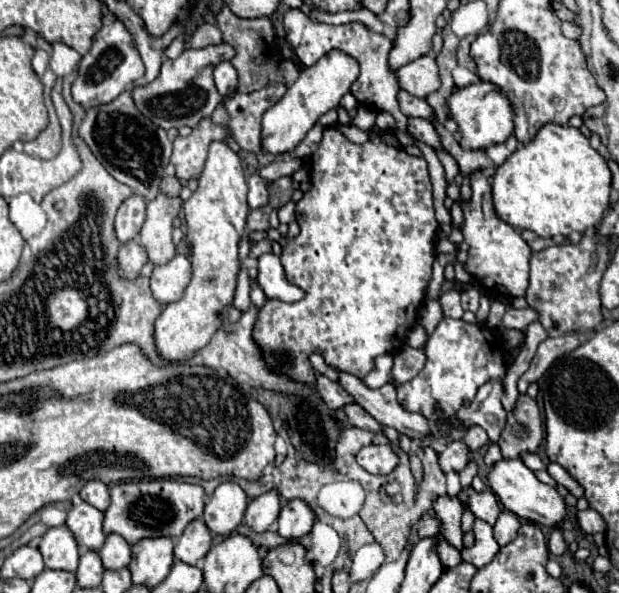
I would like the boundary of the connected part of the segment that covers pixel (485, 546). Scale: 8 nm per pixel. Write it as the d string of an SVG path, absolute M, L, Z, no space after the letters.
M475 520L473 534L475 534L475 546L463 548L461 556L465 562L471 562L477 568L481 568L493 560L493 556L499 552L499 544L493 536L493 528L483 520Z

